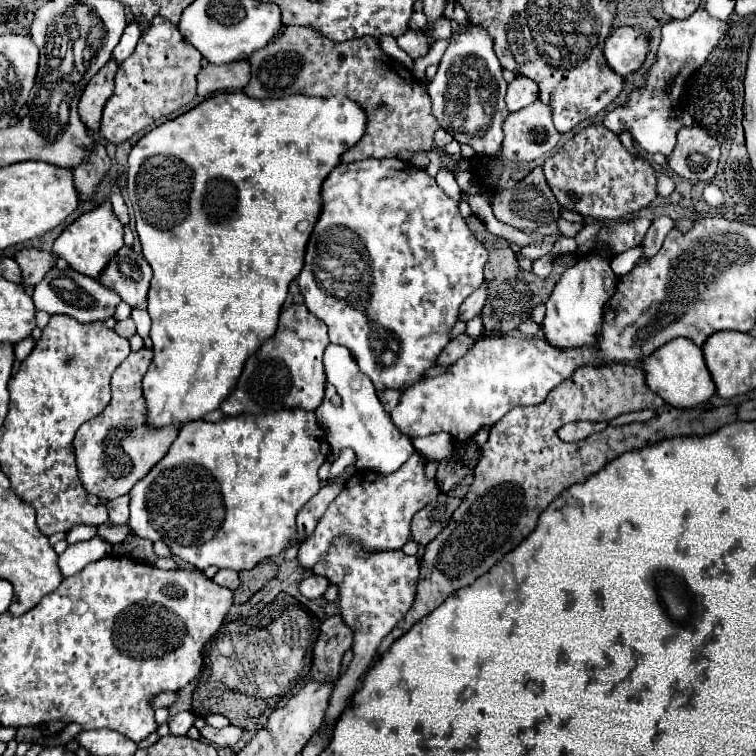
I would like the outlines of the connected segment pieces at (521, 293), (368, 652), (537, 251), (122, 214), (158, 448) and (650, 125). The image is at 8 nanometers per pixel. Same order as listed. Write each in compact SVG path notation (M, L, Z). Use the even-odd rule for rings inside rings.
M477 216L467 218L467 226L473 232L473 236L489 252L489 260L485 264L485 280L489 282L489 298L487 298L483 310L481 310L481 314L483 314L483 334L485 336L493 336L497 332L513 330L513 328L517 328L517 324L521 320L525 320L525 318L531 316L531 310L539 302L545 302L551 296L555 280L539 278L533 272L525 272L519 266L517 254L511 250L509 242L503 240L503 238L499 238L499 236L495 236L495 234L491 234Z
M337 538L329 554L325 556L325 560L313 566L313 572L327 576L331 584L337 584L341 588L339 592L341 616L345 624L351 626L355 632L353 662L349 664L347 674L335 682L333 694L329 698L329 708L325 712L325 722L333 722L345 710L345 706L349 704L349 698L359 686L361 676L373 664L373 658L381 640L395 628L395 624L413 606L415 594L417 594L417 582L419 582L419 560L417 556L407 556L401 550L363 554L355 544L347 542L345 538Z
M521 246L521 248L519 248L519 256L529 258L529 260L533 260L533 262L539 260L539 258L543 258L547 252L549 252L549 250L543 248L543 246Z
M111 182L111 202L113 202L113 212L117 214L117 218L123 224L127 224L129 222L129 214L127 214L127 206L125 206L125 200L121 196L121 190L119 190L117 182Z
M139 350L127 356L127 360L115 370L111 378L113 398L111 404L93 420L85 422L73 440L77 468L81 482L89 494L105 500L127 494L169 450L179 434L177 426L151 428L145 426L145 400L141 392L141 378L151 364L151 350Z
M703 8L683 20L671 20L663 26L661 44L657 52L657 62L649 70L647 86L629 94L625 106L615 108L605 116L605 126L619 134L621 130L631 130L633 140L649 154L669 154L675 148L675 136L681 128L681 96L685 94L689 76L703 64L713 46L725 34L727 24L711 18Z

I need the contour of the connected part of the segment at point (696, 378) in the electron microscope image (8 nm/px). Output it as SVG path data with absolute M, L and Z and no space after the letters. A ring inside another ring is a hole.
M685 338L671 340L669 344L661 346L661 350L655 350L653 356L643 360L643 370L647 374L645 382L667 404L671 404L675 408L695 408L695 406L707 402L715 394L715 382L703 360L705 360L703 350L693 346L693 342L689 342Z

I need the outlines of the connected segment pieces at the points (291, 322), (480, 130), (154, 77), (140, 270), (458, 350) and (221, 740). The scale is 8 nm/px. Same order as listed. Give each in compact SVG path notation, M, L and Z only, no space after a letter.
M291 304L281 312L277 332L247 360L233 394L221 404L223 414L269 414L287 408L315 410L323 402L325 372L321 356L327 344L325 322L309 314L305 304Z
M453 24L453 42L447 46L439 70L427 90L433 104L433 116L439 120L441 128L461 144L471 146L477 156L497 156L501 150L501 124L509 114L503 100L507 82L501 72L503 68L493 52L491 36L475 26L469 26L461 34L459 24Z
M153 18L151 28L143 32L133 56L119 64L115 74L115 92L107 100L101 118L101 136L113 144L123 142L191 102L197 96L195 88L199 70L199 50L185 42L175 24L165 18Z
M123 246L113 262L105 266L99 282L117 292L131 308L137 308L147 298L153 278L151 272L149 262L145 262L141 254L137 254L131 246Z
M459 334L457 338L453 338L447 346L445 346L445 350L441 352L441 356L437 358L437 364L439 366L449 366L449 364L453 364L453 362L457 362L459 358L463 358L463 354L467 354L473 346L475 346L475 342L479 342L479 340L483 340L483 334L481 336L469 336L469 334Z
M205 726L201 730L201 736L207 742L211 742L213 746L233 746L243 738L243 734L245 734L245 730L239 728L239 726L227 726L227 728L221 728L221 730L217 730L213 726Z

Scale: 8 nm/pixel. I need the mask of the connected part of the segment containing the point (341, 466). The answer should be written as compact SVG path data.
M345 448L345 450L341 450L341 454L339 454L339 458L333 462L333 466L331 466L331 476L337 476L339 472L343 472L349 464L353 464L355 462L355 454L353 454L353 450L349 450L349 448Z

